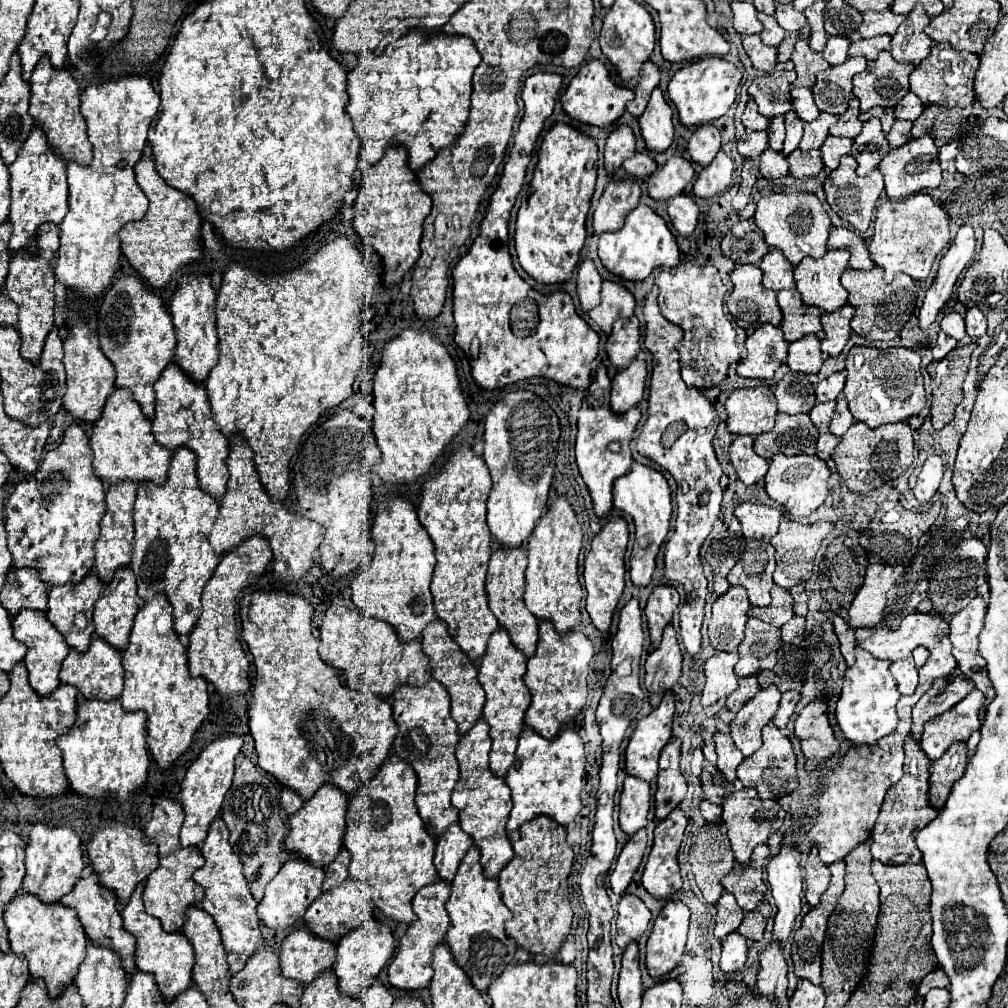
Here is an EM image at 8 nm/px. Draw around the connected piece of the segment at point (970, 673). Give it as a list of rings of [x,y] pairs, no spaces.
[[[973,598],[967,608],[951,616],[951,644],[953,644],[953,656],[957,660],[957,666],[963,676],[967,676],[975,686],[983,692],[985,702],[981,710],[987,708],[987,704],[993,700],[993,686],[987,676],[987,668],[983,658],[979,656],[979,632],[983,628],[987,602],[983,598]]]

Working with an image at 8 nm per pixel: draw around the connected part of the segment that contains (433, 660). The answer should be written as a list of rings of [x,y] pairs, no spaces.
[[[435,618],[423,630],[421,646],[423,646],[425,656],[429,656],[429,668],[431,668],[433,678],[437,682],[441,682],[445,686],[445,690],[449,692],[449,696],[451,696],[451,716],[459,726],[459,734],[465,734],[479,720],[479,716],[483,712],[483,704],[485,704],[485,692],[483,692],[481,684],[477,680],[477,666],[473,662],[469,662],[469,658],[463,654],[463,650],[449,636],[447,624],[439,618]]]

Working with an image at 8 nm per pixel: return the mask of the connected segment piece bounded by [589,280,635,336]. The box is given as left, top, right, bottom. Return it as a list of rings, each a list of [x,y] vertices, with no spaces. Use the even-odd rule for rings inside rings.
[[[603,282],[601,304],[589,312],[591,320],[601,328],[603,334],[611,334],[611,326],[617,318],[629,318],[635,310],[635,298],[617,282]]]

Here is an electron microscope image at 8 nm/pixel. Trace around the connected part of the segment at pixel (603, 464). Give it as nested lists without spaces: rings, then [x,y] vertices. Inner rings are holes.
[[[601,364],[593,376],[589,390],[585,392],[585,398],[579,410],[577,440],[575,440],[575,462],[577,462],[577,468],[581,472],[585,486],[589,488],[593,510],[599,518],[605,518],[609,510],[613,508],[613,500],[611,500],[613,482],[619,476],[629,474],[631,470],[633,458],[631,458],[629,442],[633,438],[633,432],[639,420],[641,420],[639,408],[633,408],[625,414],[613,414],[613,410],[609,408],[609,376],[607,376],[605,366]]]

